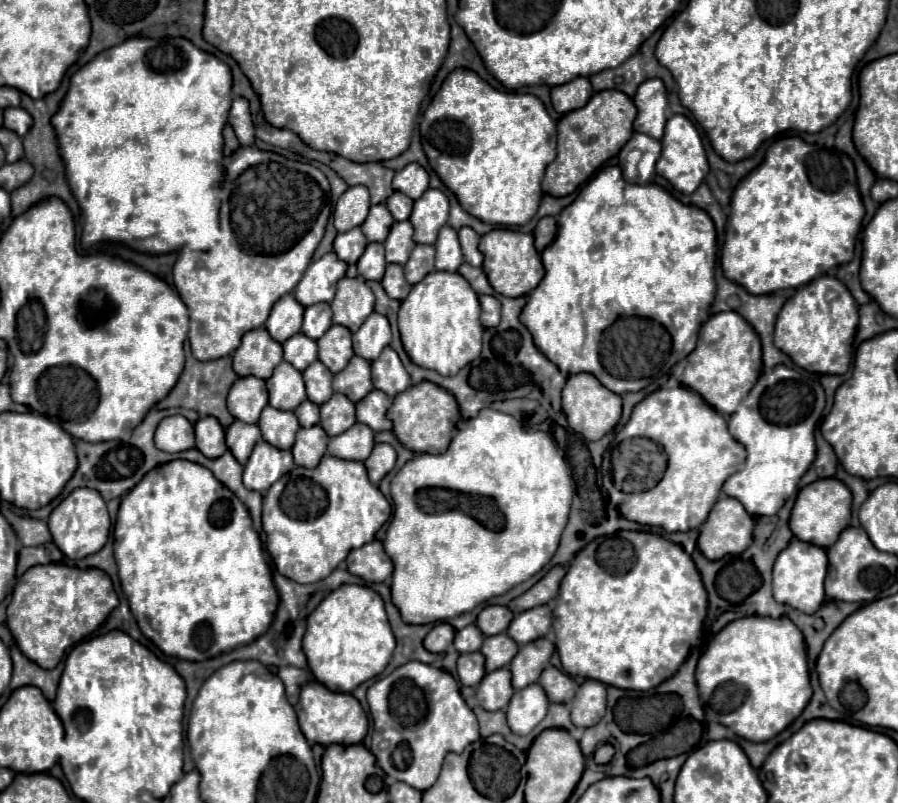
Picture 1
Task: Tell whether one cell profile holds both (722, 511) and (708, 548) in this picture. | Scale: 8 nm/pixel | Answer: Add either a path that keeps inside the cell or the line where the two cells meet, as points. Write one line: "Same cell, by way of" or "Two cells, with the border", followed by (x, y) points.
Same cell, by way of (712, 527)

